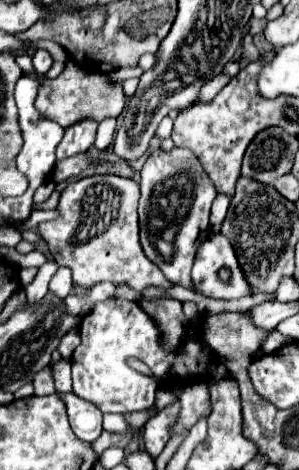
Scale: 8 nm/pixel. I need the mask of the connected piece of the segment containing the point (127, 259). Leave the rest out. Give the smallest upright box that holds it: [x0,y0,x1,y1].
[37,176,171,292]

